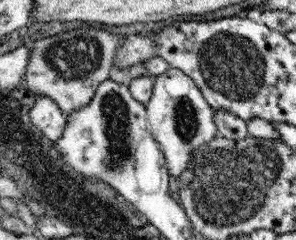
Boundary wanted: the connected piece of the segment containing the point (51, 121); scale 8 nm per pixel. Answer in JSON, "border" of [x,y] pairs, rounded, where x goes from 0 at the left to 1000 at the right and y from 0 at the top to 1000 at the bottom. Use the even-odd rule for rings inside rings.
{"border":[[[128,400],[98,463],[98,488],[142,571],[186,588],[209,567],[220,496],[209,458],[162,400]]]}

